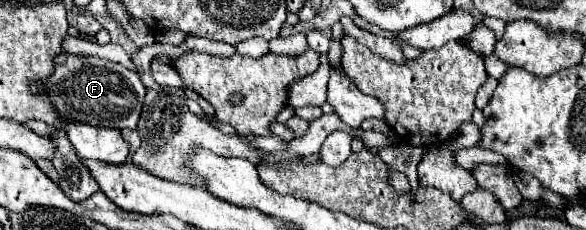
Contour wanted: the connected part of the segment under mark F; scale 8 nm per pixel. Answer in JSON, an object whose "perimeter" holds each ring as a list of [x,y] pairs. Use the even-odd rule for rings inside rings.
{"perimeter":[[[60,54],[56,58],[56,70],[48,80],[48,94],[62,118],[124,130],[136,128],[146,88],[140,76],[122,64],[96,56],[78,58],[76,54]]]}

